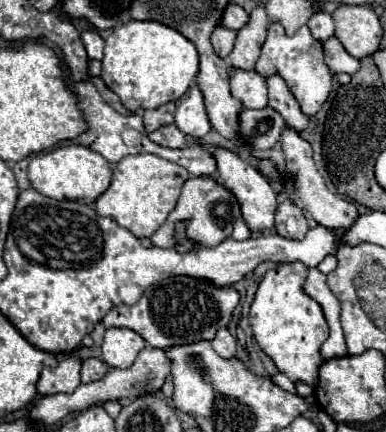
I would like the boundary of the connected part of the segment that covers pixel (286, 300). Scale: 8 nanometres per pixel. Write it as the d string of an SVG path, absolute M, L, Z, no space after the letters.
M299 261L281 263L279 267L267 271L257 287L253 305L249 309L249 323L257 345L271 357L281 373L285 373L291 381L315 385L319 365L323 363L319 347L327 339L329 327L319 303L303 291L305 277L307 267Z

